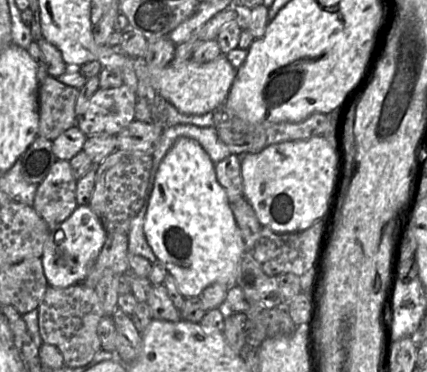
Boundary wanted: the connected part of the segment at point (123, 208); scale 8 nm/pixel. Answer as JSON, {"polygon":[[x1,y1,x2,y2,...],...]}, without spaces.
{"polygon":[[115,150,95,166,95,188,90,208,109,232,127,233,130,224,144,204,152,168,153,151]]}

